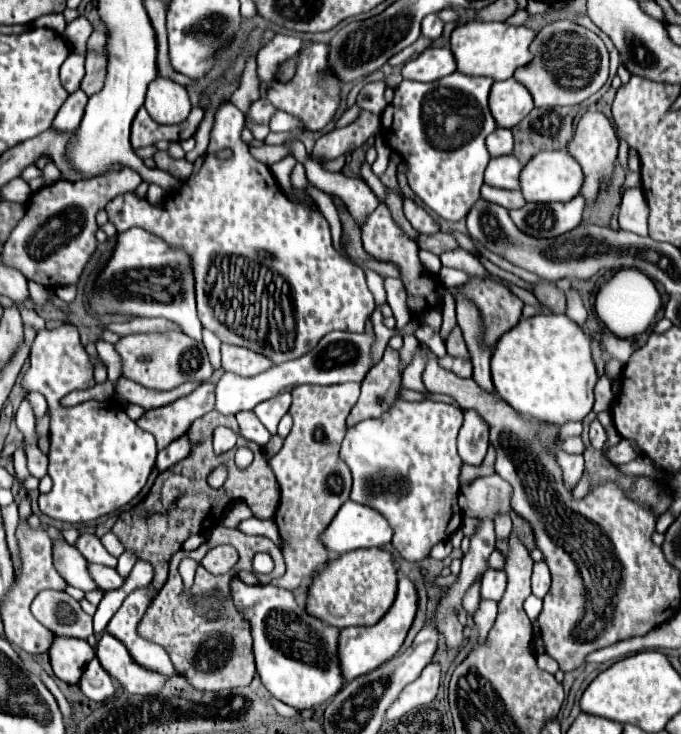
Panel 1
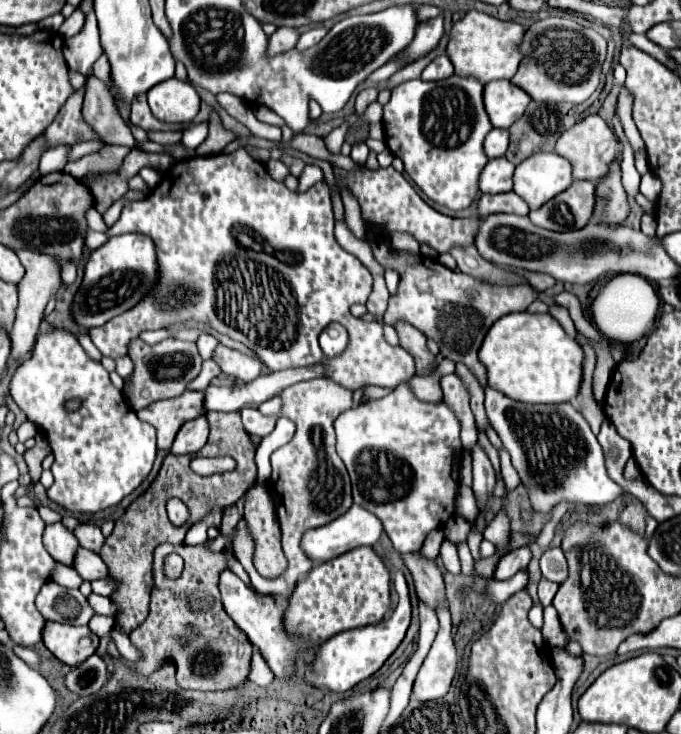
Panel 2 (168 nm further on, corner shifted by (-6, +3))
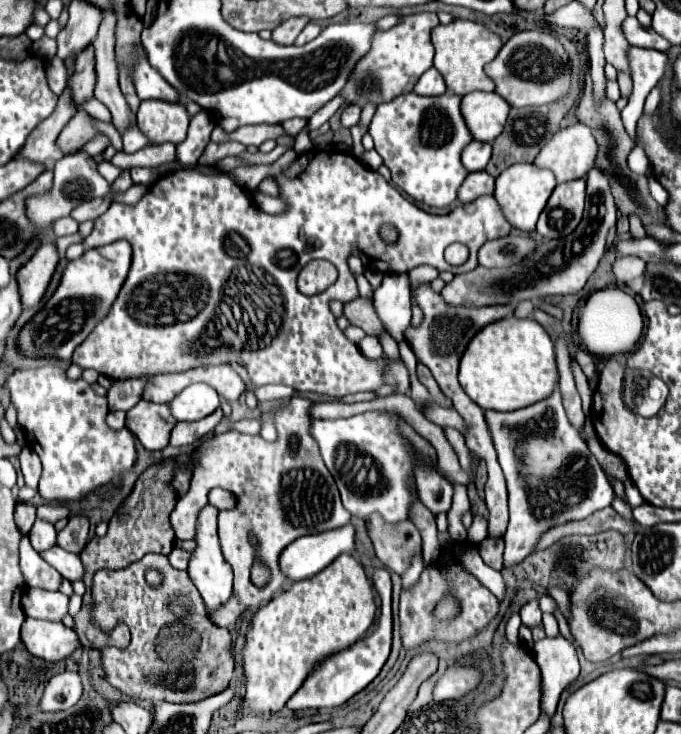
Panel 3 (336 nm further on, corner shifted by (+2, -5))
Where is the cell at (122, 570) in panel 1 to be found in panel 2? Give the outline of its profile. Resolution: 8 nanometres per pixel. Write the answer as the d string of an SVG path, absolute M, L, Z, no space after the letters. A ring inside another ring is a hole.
M98 579L92 583L92 591L98 595L104 595L104 597L108 597L108 593L114 589L116 589L116 585L112 579Z

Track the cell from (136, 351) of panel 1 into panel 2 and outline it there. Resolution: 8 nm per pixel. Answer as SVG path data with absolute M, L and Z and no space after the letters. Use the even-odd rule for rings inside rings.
M136 339L130 343L128 355L134 363L134 373L132 381L124 385L124 391L126 391L126 401L134 411L144 409L160 399L178 397L186 389L186 385L200 373L202 367L202 357L196 349L196 343L178 339L166 339L158 345L146 345L144 341Z

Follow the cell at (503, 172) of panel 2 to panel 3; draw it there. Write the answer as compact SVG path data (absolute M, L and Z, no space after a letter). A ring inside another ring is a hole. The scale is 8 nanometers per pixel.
M474 171L464 179L464 185L460 187L458 199L462 203L472 203L482 195L494 195L494 177L486 171Z

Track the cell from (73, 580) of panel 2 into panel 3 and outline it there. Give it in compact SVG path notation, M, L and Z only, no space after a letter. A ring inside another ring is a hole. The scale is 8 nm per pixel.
M28 537L20 543L20 565L24 569L24 579L28 581L28 587L40 587L40 589L60 589L62 577L60 573L48 565L30 545Z

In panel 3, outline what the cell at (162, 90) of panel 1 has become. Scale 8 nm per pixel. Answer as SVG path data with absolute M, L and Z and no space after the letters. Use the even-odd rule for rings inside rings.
M148 99L138 109L138 127L156 145L184 141L188 123L190 115L182 103Z

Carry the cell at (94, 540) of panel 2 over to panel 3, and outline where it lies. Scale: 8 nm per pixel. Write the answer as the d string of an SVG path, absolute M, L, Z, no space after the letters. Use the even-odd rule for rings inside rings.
M72 517L68 525L58 533L58 545L70 553L80 555L88 543L88 519Z

